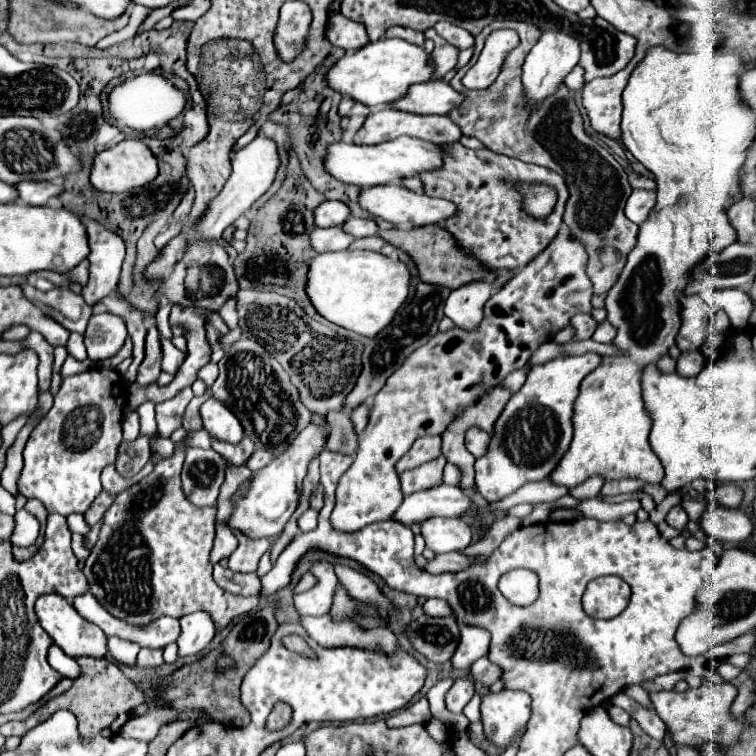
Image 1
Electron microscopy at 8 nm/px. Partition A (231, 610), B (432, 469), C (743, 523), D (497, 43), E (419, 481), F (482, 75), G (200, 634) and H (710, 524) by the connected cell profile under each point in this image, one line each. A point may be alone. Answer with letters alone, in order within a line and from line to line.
A
B E
C H
D F
G

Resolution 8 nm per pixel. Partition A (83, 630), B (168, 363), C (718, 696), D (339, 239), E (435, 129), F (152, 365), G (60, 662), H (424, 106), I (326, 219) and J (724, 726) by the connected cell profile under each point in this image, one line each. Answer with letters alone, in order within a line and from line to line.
A
B
C J
D
E
F
G
H
I

